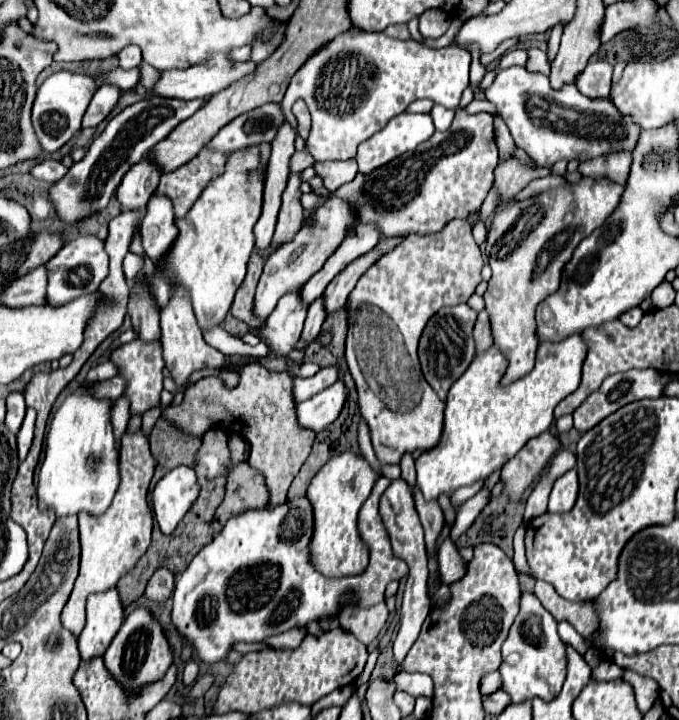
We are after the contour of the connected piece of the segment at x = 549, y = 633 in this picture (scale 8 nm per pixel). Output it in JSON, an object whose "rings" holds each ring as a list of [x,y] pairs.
{"rings":[[[525,591],[521,595],[521,609],[517,613],[517,619],[513,627],[509,629],[509,637],[503,643],[503,663],[499,667],[503,689],[511,695],[511,701],[525,701],[533,697],[541,697],[545,701],[553,699],[565,681],[567,673],[567,657],[565,657],[565,645],[557,633],[557,621],[545,607],[541,607],[541,601]]]}

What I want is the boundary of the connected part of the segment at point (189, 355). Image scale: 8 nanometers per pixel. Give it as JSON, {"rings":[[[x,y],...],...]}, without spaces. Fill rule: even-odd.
{"rings":[[[179,289],[175,291],[173,299],[169,301],[169,305],[161,311],[161,345],[163,345],[163,359],[165,359],[165,367],[171,373],[173,383],[179,387],[181,393],[187,391],[189,379],[195,371],[201,369],[221,369],[225,363],[233,363],[233,361],[245,361],[247,363],[247,355],[225,355],[221,351],[217,351],[215,347],[207,345],[203,339],[203,333],[197,325],[197,319],[193,315],[191,303],[189,303],[189,295]]]}

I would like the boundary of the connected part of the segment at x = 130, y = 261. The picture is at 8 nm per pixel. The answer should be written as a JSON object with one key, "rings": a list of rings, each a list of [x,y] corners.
{"rings":[[[127,253],[125,255],[125,261],[123,261],[123,269],[125,269],[125,277],[131,281],[137,271],[141,271],[141,263],[145,263],[145,255],[133,255],[133,253]]]}

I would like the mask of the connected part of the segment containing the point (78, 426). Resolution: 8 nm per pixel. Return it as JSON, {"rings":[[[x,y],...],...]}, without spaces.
{"rings":[[[79,391],[65,399],[65,403],[57,409],[55,419],[49,425],[45,439],[45,459],[39,469],[39,507],[41,511],[53,511],[55,519],[63,519],[69,515],[79,515],[85,511],[87,515],[101,515],[109,505],[119,485],[119,461],[113,441],[113,429],[109,421],[111,401],[99,401],[89,395],[81,395]]]}

